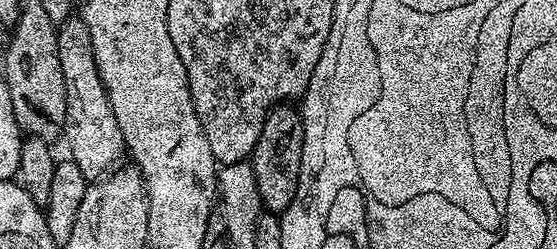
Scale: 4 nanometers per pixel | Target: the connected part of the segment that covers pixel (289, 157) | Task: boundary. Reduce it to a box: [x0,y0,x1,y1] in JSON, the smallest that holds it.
[252,104,304,216]

